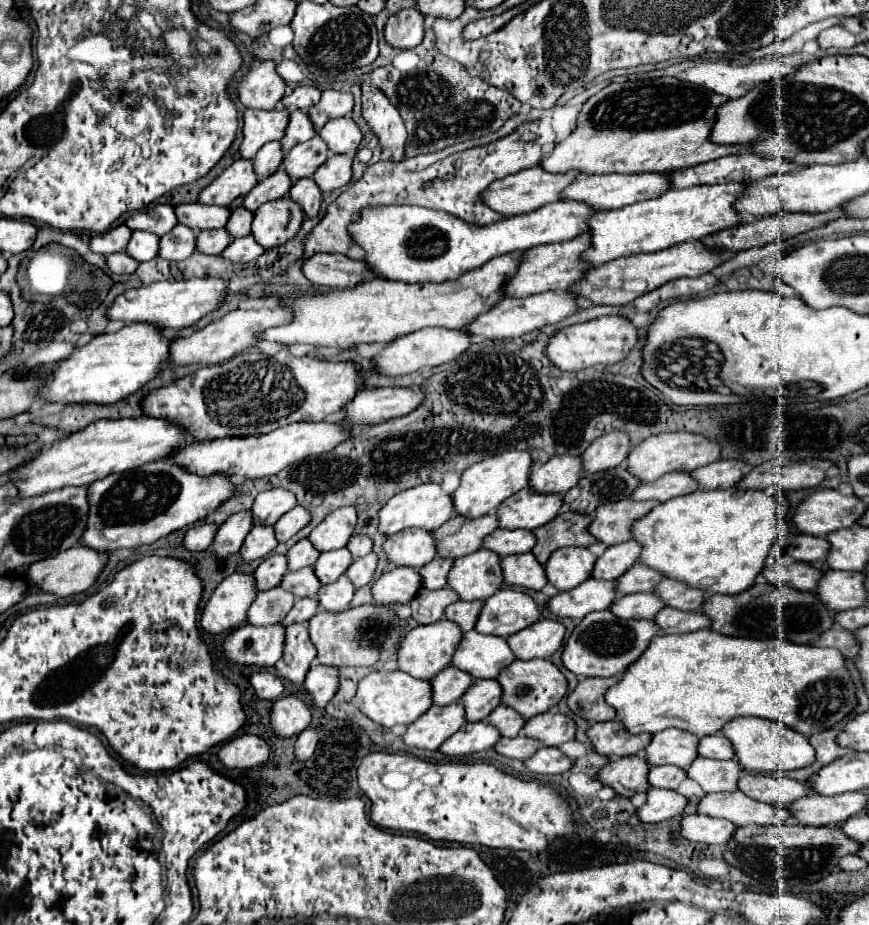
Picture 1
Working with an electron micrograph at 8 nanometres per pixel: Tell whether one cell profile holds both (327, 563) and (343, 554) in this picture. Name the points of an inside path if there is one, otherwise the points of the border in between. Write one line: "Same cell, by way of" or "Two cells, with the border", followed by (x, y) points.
Same cell, by way of (333, 557)

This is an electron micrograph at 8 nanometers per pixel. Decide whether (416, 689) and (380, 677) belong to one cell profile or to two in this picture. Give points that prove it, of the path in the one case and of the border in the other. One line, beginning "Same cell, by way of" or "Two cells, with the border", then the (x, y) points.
Same cell, by way of (414, 691)

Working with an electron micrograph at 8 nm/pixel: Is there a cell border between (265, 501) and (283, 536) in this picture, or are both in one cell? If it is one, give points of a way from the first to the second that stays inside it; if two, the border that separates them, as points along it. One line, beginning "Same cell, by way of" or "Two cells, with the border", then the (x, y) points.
Two cells, with the border (273, 525), (286, 512), (290, 512), (290, 510), (293, 510), (298, 505)

